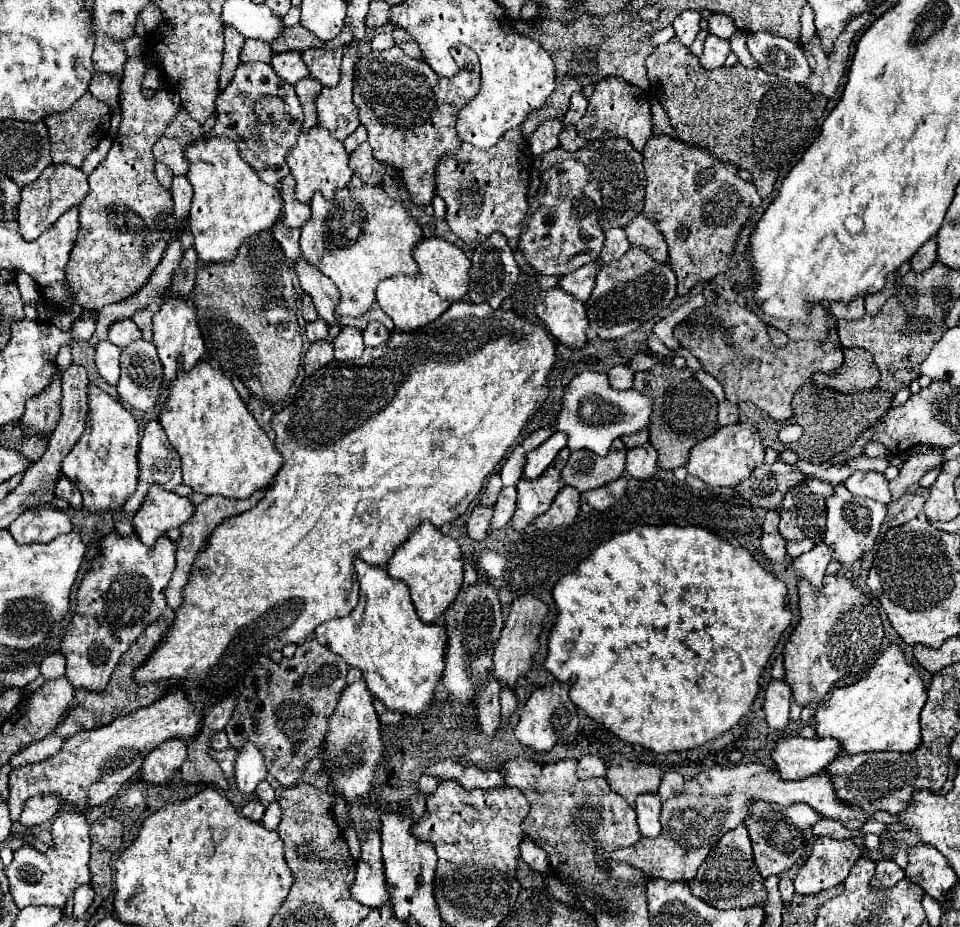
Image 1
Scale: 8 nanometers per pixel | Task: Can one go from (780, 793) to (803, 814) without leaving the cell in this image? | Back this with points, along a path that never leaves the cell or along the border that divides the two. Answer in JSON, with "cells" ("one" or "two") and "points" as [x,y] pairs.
{"cells":"two","points":[[744,823],[744,820],[749,816],[748,804],[755,799],[773,802],[783,807],[806,803],[823,817]]}

